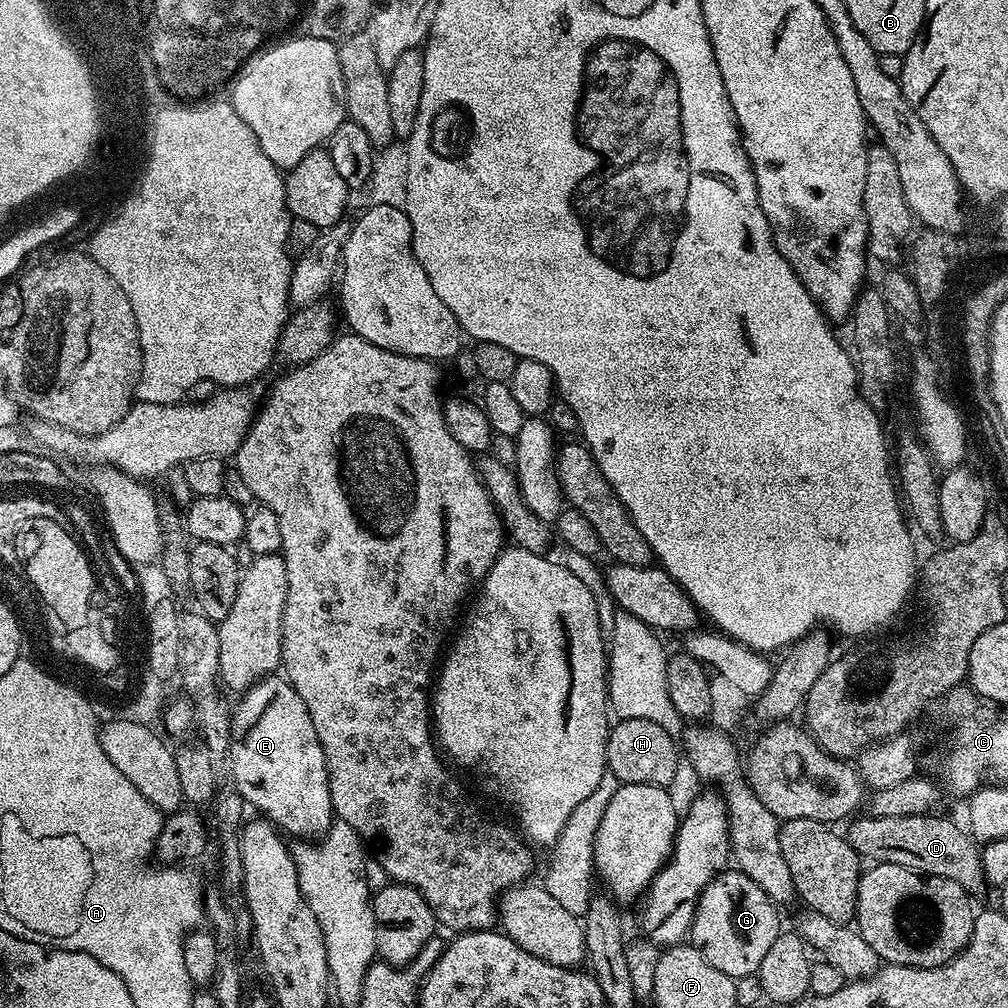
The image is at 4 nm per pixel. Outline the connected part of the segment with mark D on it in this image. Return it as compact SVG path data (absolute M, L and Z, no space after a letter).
M940 814L906 818L869 815L867 819L853 819L852 829L846 832L846 839L857 856L869 856L869 861L878 864L897 864L922 876L950 878L950 882L958 882L958 886L970 894L986 888L980 861L981 849L961 825L960 829L954 821L943 820Z

